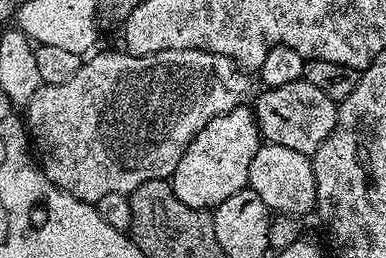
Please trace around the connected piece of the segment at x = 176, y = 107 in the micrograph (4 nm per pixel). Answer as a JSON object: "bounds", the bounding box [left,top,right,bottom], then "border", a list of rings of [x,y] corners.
{"bounds":[24,50,250,202],"border":[[[125,50],[97,52],[95,51],[89,57],[91,60],[87,59],[82,63],[80,70],[76,70],[76,74],[68,82],[42,84],[24,106],[24,123],[33,147],[40,153],[42,172],[52,181],[55,188],[72,194],[72,198],[80,198],[87,202],[95,202],[103,198],[104,194],[116,194],[117,192],[132,194],[149,180],[170,180],[176,166],[180,166],[180,158],[184,158],[195,134],[204,130],[204,126],[208,126],[208,122],[212,122],[214,116],[239,107],[245,101],[242,99],[245,98],[246,91],[250,88],[250,80],[246,77],[249,75],[238,67],[237,62],[204,50],[160,50],[156,54],[144,54],[143,56],[133,56],[131,52]]]}

